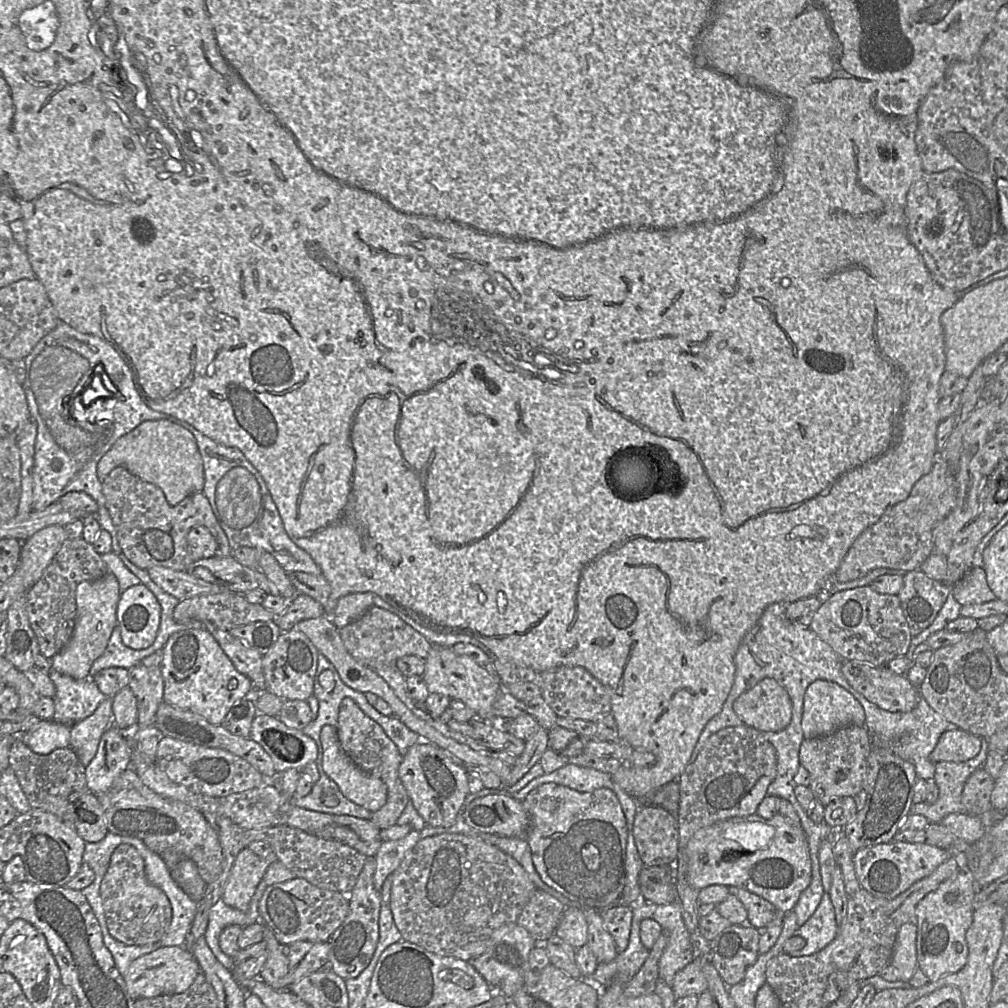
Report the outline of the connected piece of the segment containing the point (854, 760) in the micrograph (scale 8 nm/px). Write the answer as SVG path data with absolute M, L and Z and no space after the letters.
M849 725L825 736L804 739L799 761L809 773L809 788L815 800L825 807L836 797L853 797L860 793L871 750L872 736L865 726Z

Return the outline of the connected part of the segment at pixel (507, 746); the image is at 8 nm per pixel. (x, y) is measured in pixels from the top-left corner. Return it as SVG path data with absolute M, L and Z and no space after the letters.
M478 718L467 723L473 726L474 731L490 748L496 751L510 753L516 757L523 753L525 741L516 738L504 728L498 726L496 719L494 719L493 725L489 721L483 721Z

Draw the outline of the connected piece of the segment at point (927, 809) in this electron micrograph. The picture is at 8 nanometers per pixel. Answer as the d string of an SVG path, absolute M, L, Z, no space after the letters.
M982 738L981 750L974 758L965 762L937 762L934 774L939 790L937 800L932 804L913 804L910 813L925 816L929 823L940 823L951 813L970 814L962 804L962 791L972 773L984 765L988 751L988 738Z

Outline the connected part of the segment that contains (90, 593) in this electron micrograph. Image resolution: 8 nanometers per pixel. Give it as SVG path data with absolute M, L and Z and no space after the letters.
M111 572L94 581L83 581L77 586L74 631L69 642L51 658L53 670L74 679L89 676L93 663L105 651L112 631L117 626L117 607L120 597L119 582Z

